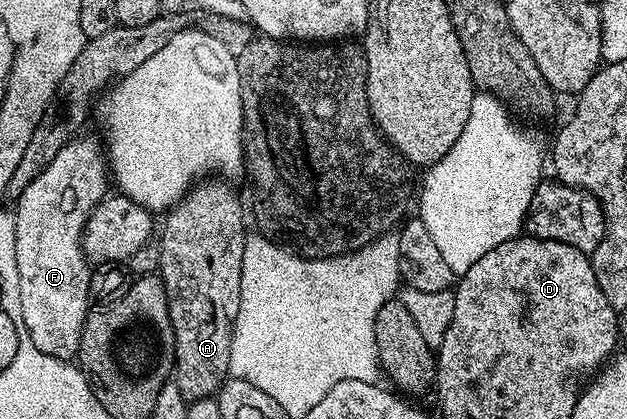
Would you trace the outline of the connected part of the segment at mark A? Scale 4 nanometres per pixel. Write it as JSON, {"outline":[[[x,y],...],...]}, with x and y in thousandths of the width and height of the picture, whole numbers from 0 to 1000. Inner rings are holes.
{"outline":[[[359,427],[309,439],[295,473],[262,511],[263,539],[254,547],[254,659],[263,678],[279,790],[279,916],[301,962],[340,947],[365,900],[372,764],[381,742],[388,580],[394,563],[384,480],[365,442]]]}

